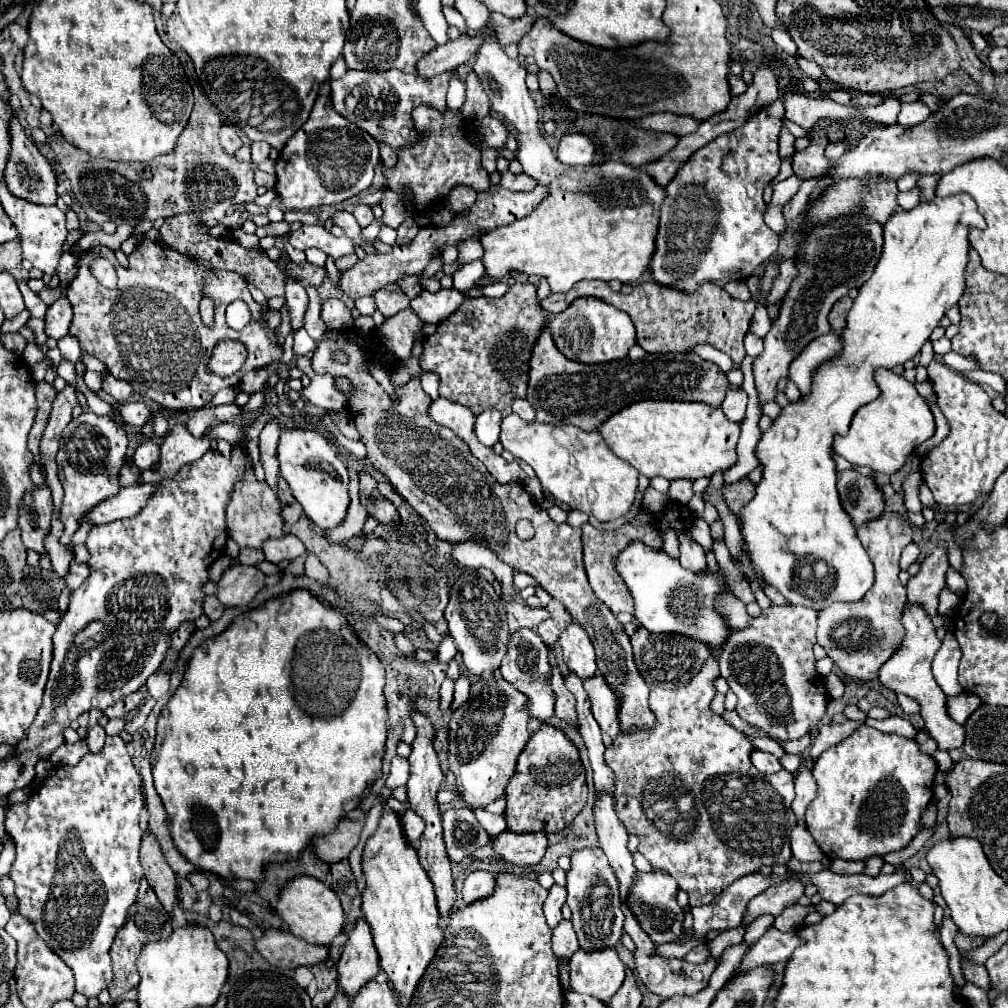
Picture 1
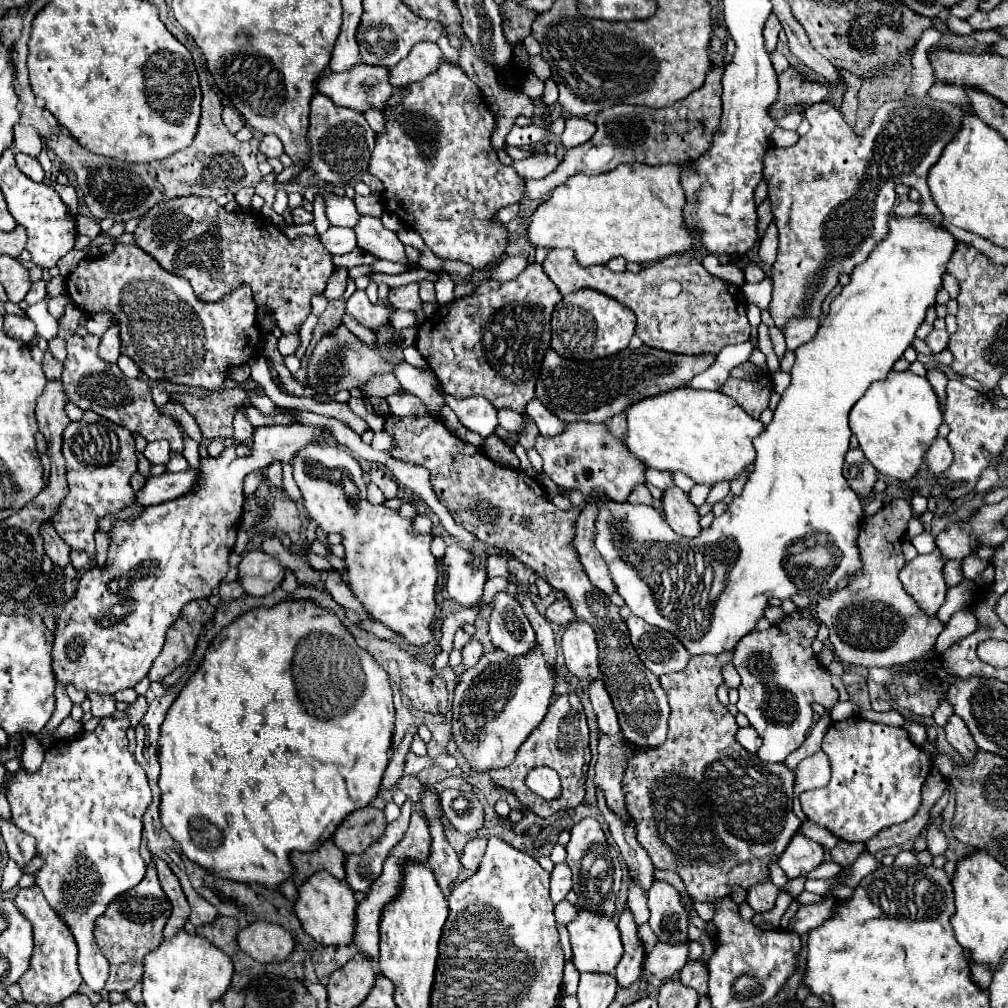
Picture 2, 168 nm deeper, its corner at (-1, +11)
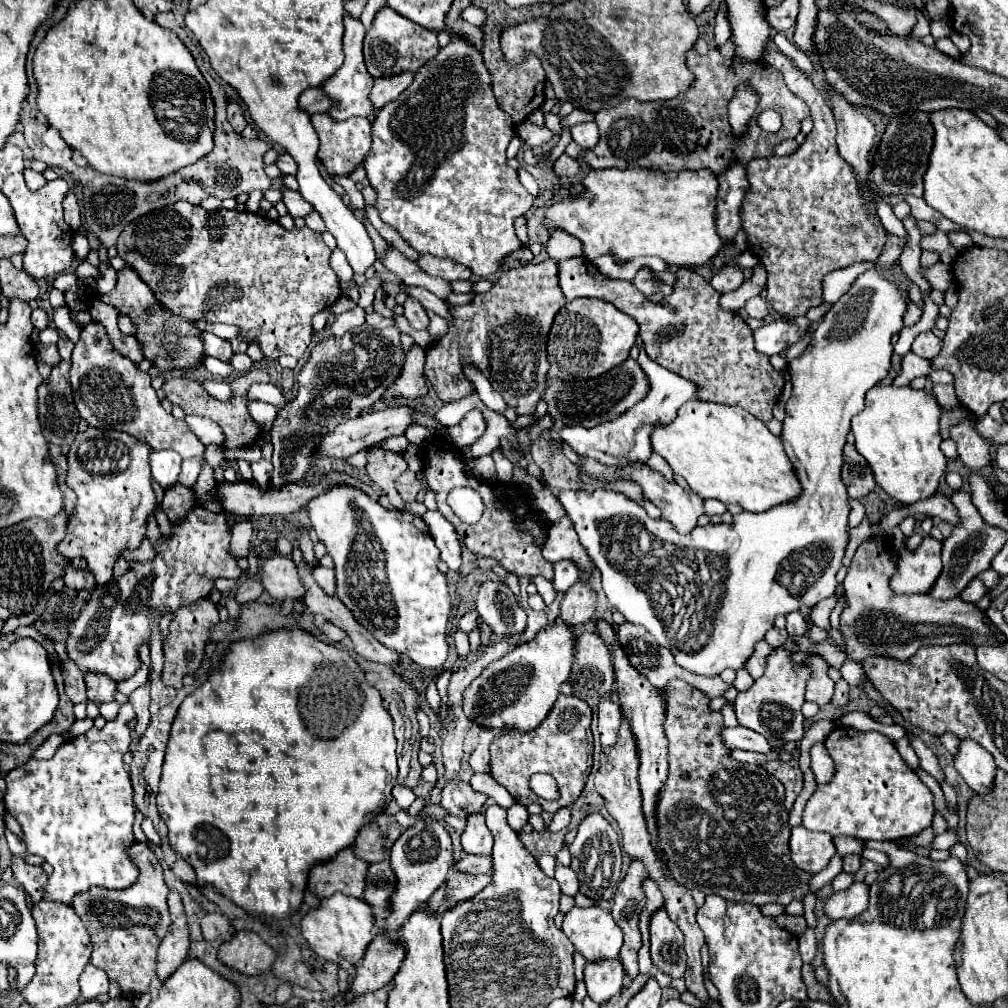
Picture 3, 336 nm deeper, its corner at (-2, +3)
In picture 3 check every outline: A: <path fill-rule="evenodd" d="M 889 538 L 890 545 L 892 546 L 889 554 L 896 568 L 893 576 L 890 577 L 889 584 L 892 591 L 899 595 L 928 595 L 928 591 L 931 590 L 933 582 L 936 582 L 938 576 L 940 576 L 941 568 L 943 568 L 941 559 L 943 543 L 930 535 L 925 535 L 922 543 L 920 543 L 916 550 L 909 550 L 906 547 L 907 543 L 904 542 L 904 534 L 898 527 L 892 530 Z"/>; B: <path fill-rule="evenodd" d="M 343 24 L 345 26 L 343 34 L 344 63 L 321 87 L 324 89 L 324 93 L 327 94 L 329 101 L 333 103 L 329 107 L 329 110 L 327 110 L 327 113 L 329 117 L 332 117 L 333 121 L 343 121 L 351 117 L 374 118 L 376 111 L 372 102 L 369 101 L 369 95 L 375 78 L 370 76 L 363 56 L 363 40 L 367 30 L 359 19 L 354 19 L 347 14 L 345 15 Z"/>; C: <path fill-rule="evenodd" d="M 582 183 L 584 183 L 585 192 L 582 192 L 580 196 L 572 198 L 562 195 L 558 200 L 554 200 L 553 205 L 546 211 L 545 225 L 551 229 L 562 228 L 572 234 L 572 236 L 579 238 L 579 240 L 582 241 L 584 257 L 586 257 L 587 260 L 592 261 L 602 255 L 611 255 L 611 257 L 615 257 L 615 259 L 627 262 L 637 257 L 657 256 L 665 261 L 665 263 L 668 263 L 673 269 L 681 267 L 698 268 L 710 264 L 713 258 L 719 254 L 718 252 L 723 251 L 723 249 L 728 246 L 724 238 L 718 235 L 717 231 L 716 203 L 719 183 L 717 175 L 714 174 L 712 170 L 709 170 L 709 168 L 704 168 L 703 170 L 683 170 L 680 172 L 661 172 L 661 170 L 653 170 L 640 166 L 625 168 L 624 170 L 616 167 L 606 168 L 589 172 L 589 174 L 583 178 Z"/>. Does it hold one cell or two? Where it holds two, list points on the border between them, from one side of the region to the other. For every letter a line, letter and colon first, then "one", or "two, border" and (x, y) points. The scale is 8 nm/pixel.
A: one
B: one
C: one

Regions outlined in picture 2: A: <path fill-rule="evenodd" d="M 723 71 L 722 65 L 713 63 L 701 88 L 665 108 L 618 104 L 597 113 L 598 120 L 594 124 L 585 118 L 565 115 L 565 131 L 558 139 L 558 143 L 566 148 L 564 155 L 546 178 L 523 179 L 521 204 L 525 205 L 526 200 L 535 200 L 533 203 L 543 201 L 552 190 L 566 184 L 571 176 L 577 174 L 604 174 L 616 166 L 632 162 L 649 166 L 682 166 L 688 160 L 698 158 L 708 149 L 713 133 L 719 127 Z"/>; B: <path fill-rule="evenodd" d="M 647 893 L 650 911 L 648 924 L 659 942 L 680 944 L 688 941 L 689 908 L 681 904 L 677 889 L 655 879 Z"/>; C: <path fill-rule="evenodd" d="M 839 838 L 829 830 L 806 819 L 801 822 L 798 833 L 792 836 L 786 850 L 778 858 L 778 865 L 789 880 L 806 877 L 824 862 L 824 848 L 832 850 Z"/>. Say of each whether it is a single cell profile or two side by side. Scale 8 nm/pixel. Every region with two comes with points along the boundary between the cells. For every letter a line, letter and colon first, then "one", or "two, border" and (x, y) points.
A: two, border (597, 123), (595, 131), (586, 141), (566, 149)
B: one
C: two, border (798, 833), (812, 839), (823, 848)

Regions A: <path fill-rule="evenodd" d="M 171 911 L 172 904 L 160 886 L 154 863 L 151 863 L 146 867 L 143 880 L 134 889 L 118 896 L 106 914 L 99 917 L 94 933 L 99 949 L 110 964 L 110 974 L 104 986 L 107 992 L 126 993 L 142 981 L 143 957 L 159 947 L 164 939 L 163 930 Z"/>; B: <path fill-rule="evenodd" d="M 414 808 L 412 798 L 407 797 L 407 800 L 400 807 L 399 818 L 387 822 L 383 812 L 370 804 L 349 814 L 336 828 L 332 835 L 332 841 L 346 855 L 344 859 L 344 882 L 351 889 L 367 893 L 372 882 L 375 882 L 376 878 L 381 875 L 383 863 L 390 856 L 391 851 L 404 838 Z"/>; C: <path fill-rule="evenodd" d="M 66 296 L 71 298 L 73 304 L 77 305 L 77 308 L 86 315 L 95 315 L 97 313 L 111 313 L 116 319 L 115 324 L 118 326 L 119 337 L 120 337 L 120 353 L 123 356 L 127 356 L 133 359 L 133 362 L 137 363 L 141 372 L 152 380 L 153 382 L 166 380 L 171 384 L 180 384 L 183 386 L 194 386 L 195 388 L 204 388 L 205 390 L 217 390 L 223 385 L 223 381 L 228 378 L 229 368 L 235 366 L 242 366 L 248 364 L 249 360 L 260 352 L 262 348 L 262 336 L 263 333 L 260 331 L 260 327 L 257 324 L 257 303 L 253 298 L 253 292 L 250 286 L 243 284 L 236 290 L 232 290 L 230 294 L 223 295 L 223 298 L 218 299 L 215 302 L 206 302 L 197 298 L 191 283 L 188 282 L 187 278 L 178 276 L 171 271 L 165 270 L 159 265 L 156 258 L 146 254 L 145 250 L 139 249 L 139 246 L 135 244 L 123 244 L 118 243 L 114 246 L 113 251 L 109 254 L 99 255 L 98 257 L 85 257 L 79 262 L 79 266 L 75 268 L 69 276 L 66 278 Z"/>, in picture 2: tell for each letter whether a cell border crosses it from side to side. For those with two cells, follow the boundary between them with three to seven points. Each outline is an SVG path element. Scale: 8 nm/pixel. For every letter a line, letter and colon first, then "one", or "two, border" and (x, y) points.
A: one
B: two, border (387, 822), (378, 837), (360, 853), (348, 853), (346, 855)
C: one

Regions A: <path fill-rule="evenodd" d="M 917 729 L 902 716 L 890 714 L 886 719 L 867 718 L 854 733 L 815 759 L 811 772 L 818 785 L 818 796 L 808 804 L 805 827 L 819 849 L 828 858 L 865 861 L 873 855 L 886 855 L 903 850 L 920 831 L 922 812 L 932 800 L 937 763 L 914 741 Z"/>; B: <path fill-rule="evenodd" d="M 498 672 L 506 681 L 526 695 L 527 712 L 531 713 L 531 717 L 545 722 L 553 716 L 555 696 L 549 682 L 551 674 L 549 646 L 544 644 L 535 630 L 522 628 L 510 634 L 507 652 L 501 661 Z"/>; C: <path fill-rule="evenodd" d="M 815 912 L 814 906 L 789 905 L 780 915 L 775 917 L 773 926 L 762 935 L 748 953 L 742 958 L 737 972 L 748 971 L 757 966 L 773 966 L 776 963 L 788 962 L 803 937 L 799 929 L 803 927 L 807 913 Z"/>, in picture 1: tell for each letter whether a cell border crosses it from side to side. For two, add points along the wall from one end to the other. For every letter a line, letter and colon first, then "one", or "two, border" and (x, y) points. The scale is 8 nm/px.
A: two, border (864, 723), (883, 732), (912, 738)
B: one
C: two, border (773, 926), (782, 931), (798, 930)

